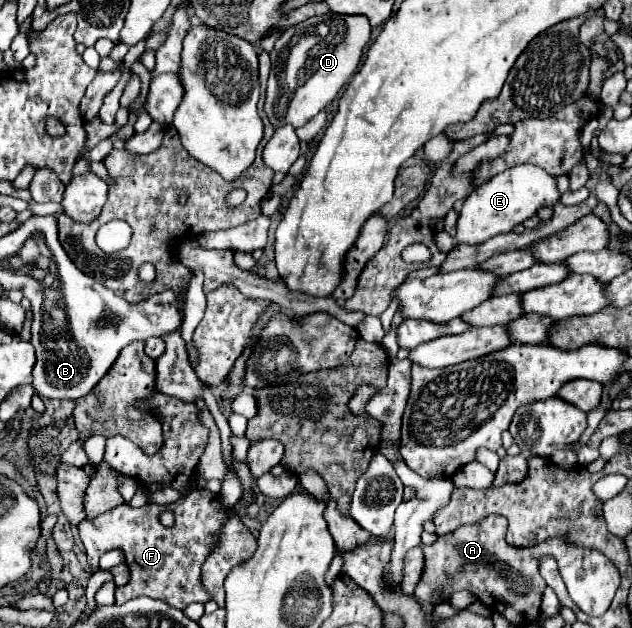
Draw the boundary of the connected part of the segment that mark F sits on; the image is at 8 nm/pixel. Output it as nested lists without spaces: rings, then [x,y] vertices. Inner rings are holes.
[[[189,489],[185,497],[181,497],[179,501],[171,503],[171,505],[143,505],[139,509],[133,507],[113,507],[107,513],[103,513],[97,521],[83,521],[77,529],[79,535],[83,539],[85,545],[88,564],[95,569],[99,568],[100,557],[107,551],[107,545],[117,547],[125,553],[127,559],[127,567],[131,573],[131,579],[125,587],[119,587],[115,591],[115,603],[121,605],[133,597],[153,597],[153,599],[161,599],[177,609],[185,609],[185,605],[189,603],[200,602],[205,604],[211,600],[209,594],[205,594],[205,590],[200,583],[201,569],[205,557],[209,555],[209,549],[213,549],[215,541],[217,541],[217,529],[221,529],[225,517],[229,515],[229,509],[225,509],[217,495],[213,495],[207,489]],[[163,511],[173,511],[175,515],[175,523],[173,527],[165,527],[159,521],[159,515]]]

